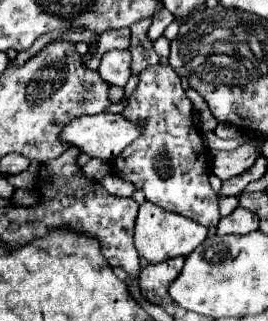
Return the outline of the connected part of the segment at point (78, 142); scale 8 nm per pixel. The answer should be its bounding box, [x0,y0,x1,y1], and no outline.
[59,114,139,160]

